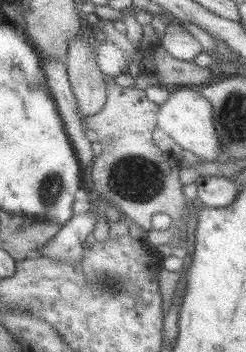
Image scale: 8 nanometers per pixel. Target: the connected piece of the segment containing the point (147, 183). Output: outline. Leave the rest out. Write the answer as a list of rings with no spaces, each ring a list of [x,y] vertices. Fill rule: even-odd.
[[[103,76],[105,82],[105,103],[96,114],[82,117],[84,128],[93,130],[96,133],[97,140],[101,145],[102,153],[95,157],[91,167],[91,179],[93,188],[96,190],[99,198],[103,202],[112,204],[119,212],[121,217],[126,221],[141,227],[149,236],[151,228],[151,218],[153,214],[167,214],[174,220],[175,230],[173,235],[164,242],[168,246],[180,247],[178,240],[183,233],[183,223],[178,222],[179,217],[184,215],[182,210],[189,204],[182,196],[182,185],[178,179],[178,170],[180,162],[169,153],[162,152],[151,139],[154,128],[157,127],[156,117],[159,104],[154,104],[148,100],[145,90],[138,88],[124,88],[115,84],[112,77]]]

